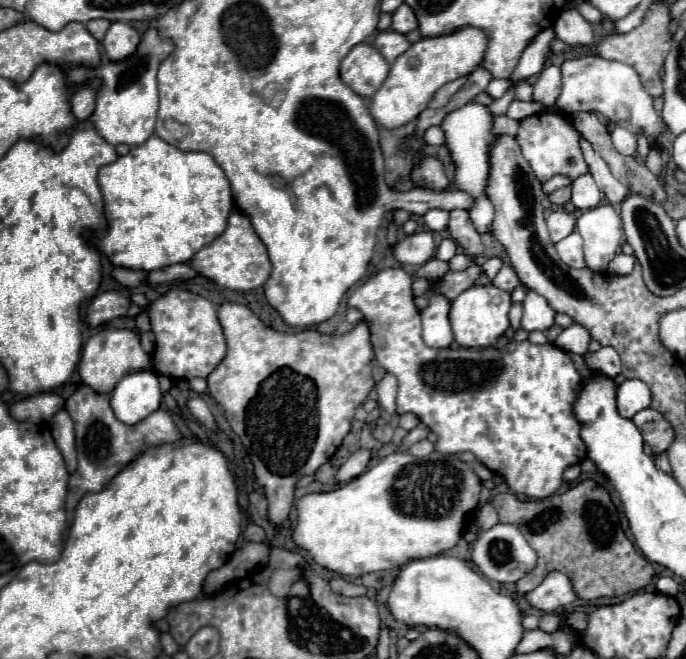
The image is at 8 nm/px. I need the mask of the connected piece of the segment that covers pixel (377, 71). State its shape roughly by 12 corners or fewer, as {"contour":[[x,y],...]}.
{"contour":[[368,43],[340,65],[342,81],[360,97],[374,95],[390,65]]}

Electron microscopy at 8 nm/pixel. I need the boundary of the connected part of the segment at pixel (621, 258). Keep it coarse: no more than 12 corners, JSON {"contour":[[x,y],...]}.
{"contour":[[618,253],[610,265],[610,275],[628,275],[634,257]]}

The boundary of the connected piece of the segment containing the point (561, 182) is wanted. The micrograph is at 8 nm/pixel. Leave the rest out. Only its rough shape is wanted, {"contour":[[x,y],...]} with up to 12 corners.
{"contour":[[554,175],[542,185],[544,193],[568,187],[572,183],[566,175]]}

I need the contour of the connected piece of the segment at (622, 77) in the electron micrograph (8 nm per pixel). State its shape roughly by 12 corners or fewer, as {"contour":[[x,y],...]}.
{"contour":[[562,63],[556,105],[652,139],[666,129],[634,67]]}

